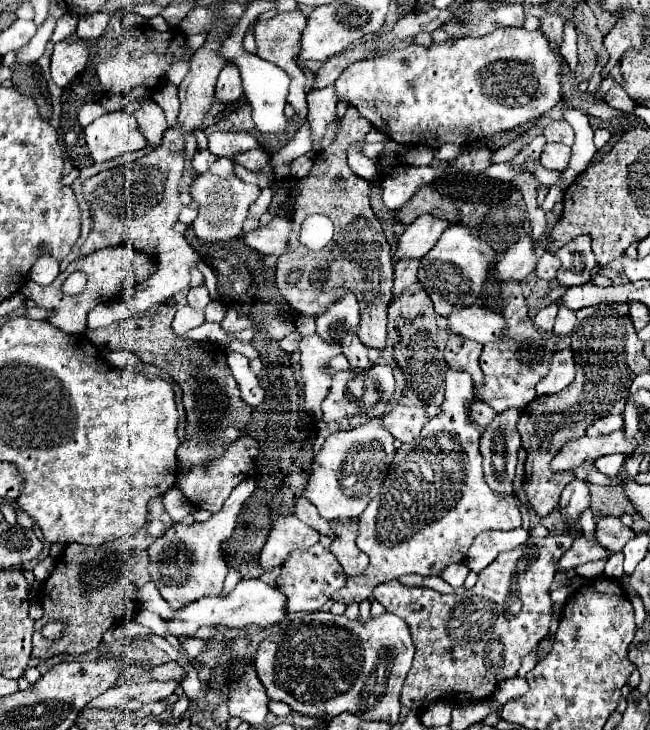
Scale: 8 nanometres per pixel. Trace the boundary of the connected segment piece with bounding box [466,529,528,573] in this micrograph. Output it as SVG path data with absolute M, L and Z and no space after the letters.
M524 529L516 531L484 531L474 537L468 553L468 567L474 573L480 573L484 567L488 567L498 553L512 551L518 545L522 545L528 539Z

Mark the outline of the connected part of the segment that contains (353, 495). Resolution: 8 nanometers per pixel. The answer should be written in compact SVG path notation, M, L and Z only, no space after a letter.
M372 419L352 431L336 431L326 437L322 449L312 461L312 473L302 493L324 519L360 517L366 505L376 497L388 467L394 459L394 437L382 427L380 419Z

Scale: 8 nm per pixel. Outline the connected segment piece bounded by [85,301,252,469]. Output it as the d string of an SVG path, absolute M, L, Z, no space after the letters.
M158 303L142 317L130 317L98 329L86 328L85 336L92 344L104 345L110 351L136 353L144 363L166 371L180 385L186 409L186 441L178 447L178 461L180 469L190 469L192 465L208 461L212 455L224 453L230 443L240 439L246 433L252 409L244 405L240 397L240 389L228 369L224 349L220 345L176 335L172 331L174 313L176 303Z

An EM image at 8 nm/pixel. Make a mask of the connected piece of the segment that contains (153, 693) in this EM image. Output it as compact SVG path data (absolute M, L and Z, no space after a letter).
M170 679L170 681L150 681L150 683L126 683L122 687L112 687L100 697L92 699L88 707L108 707L108 709L120 709L120 711L136 711L144 703L152 703L164 697L170 697L178 687L182 685L182 679Z

